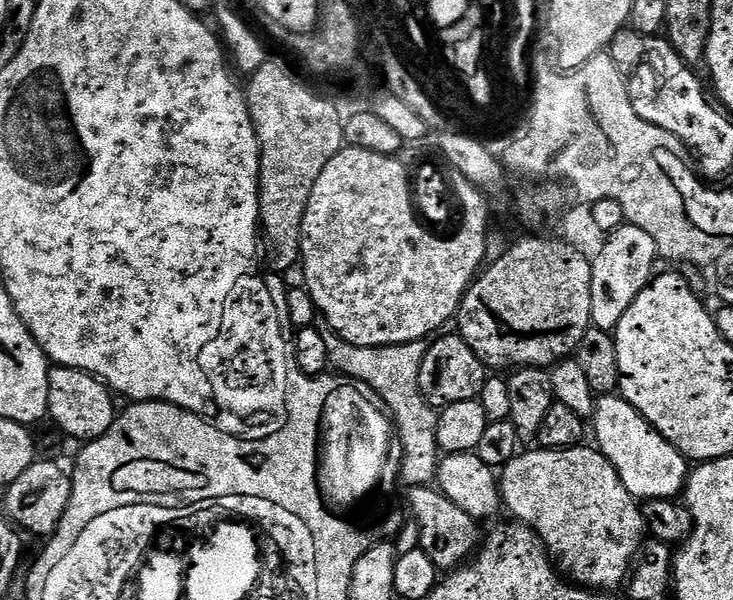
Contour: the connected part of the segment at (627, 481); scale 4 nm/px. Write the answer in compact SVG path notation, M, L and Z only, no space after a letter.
M601 395L596 401L596 410L590 417L590 428L591 431L592 428L596 431L595 447L611 462L618 478L622 478L622 486L626 486L628 493L636 497L637 501L672 500L683 493L690 471L689 461L623 396Z

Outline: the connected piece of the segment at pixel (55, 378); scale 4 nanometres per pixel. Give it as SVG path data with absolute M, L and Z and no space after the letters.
M49 367L48 416L61 428L65 437L87 442L106 434L118 415L115 402L117 403L108 385L98 377L77 368Z

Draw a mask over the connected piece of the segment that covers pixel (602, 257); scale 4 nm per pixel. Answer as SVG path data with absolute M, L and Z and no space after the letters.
M630 223L618 230L607 233L604 245L591 257L592 277L590 278L590 314L592 327L615 333L622 314L630 310L630 302L642 294L642 290L651 282L658 253L654 238L638 226Z

